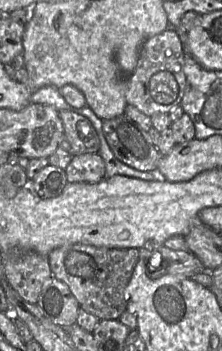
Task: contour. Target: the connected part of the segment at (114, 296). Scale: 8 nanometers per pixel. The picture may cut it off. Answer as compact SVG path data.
M75 243L52 250L48 261L53 277L69 287L80 308L100 320L117 320L127 309L125 290L139 260L139 253L138 248L108 248Z

